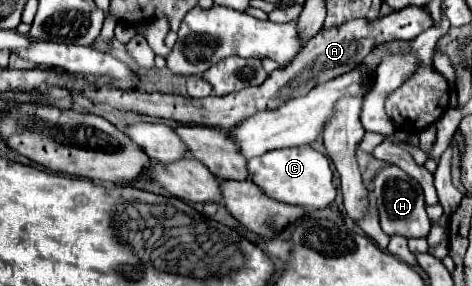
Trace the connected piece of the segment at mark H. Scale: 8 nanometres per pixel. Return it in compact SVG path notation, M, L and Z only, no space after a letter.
M388 164L376 174L376 178L374 178L374 200L376 200L378 214L380 214L380 224L382 224L386 234L390 234L390 236L400 234L406 238L428 236L430 220L426 216L426 204L424 204L422 188L414 178L410 178L398 166Z

